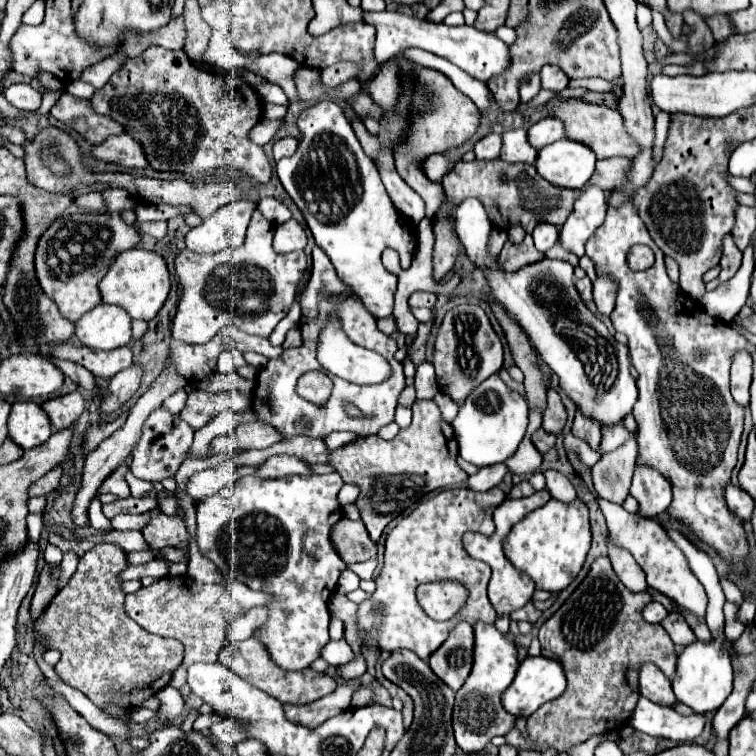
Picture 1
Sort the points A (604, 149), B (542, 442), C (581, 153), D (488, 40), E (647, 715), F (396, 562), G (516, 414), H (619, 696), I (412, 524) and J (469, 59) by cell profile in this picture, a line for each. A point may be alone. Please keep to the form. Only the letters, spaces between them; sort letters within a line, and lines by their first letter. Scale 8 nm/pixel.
A
B
C
D J
E
F I
G
H

